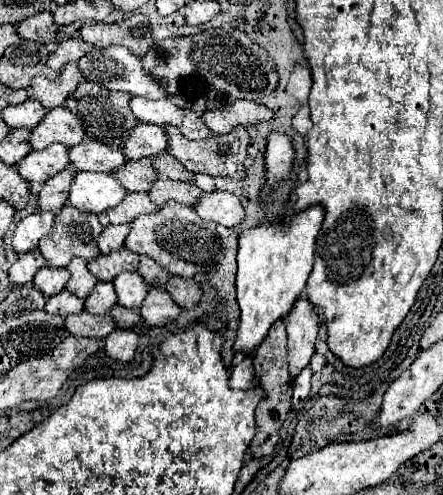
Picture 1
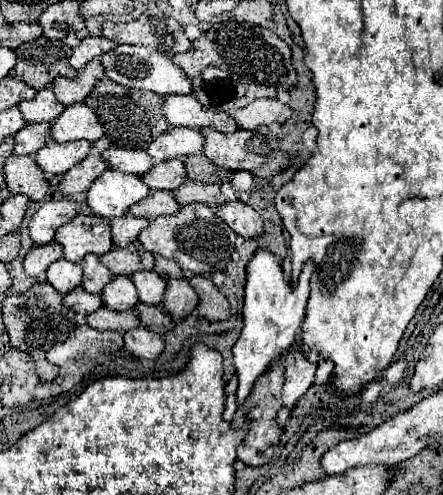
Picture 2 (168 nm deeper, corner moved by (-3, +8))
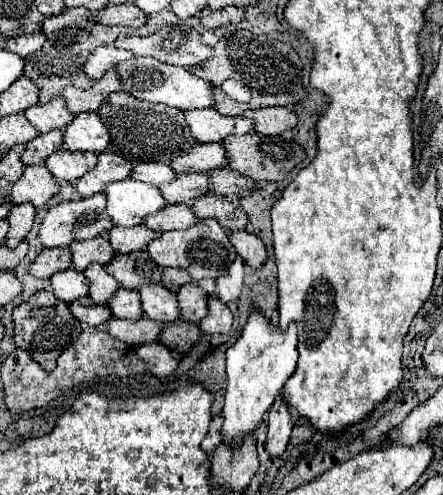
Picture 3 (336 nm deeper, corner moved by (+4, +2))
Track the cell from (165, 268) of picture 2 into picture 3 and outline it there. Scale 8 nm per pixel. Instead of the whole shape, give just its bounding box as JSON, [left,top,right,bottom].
[163,268,191,292]

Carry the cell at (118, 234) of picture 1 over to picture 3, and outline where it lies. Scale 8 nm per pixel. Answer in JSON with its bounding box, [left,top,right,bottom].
[111,226,159,254]

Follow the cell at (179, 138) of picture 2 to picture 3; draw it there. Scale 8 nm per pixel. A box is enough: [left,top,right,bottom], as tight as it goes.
[171,144,227,172]

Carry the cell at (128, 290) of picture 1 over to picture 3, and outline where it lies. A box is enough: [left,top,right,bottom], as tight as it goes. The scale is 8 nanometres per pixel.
[139,284,179,322]

